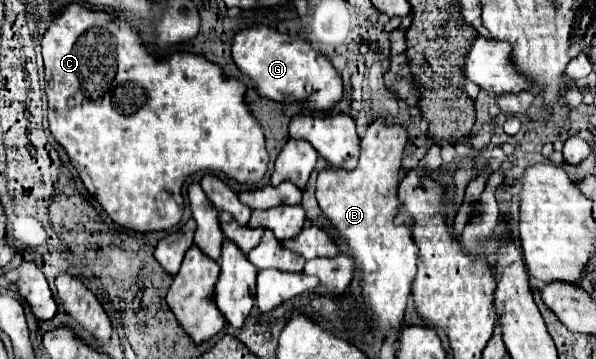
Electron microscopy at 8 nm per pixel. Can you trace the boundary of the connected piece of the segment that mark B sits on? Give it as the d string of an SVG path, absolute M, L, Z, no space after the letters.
M381 120L369 124L361 158L355 170L325 168L317 178L317 202L331 226L343 236L351 258L359 264L361 296L373 310L379 330L385 338L395 336L403 326L405 304L411 292L411 280L417 272L417 246L409 230L409 214L397 202L401 154L407 142L403 126L385 126Z

